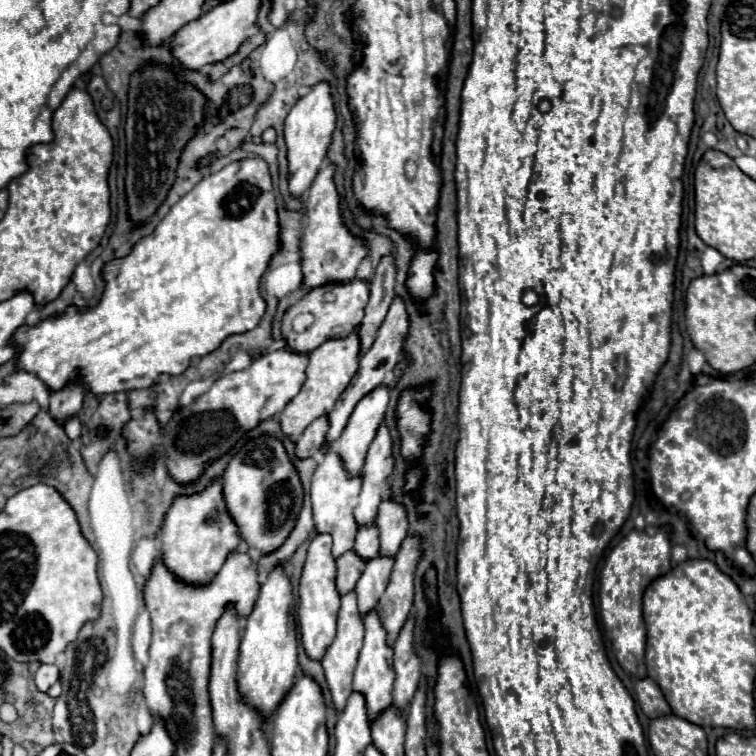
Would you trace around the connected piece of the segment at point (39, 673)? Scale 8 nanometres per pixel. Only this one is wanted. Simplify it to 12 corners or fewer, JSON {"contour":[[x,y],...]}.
{"contour":[[40,664],[36,686],[46,692],[60,678],[54,664]]}

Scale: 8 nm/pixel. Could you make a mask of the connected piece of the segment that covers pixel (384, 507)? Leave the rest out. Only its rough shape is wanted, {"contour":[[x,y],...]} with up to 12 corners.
{"contour":[[384,500],[376,516],[380,556],[408,536],[406,508]]}

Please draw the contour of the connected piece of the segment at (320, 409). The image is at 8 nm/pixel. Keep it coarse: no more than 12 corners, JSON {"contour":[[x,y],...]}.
{"contour":[[358,332],[310,352],[300,394],[278,414],[292,442],[356,374]]}

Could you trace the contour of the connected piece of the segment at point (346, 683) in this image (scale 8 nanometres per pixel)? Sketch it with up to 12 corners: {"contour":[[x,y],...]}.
{"contour":[[342,596],[338,632],[322,660],[336,714],[352,694],[364,624]]}

